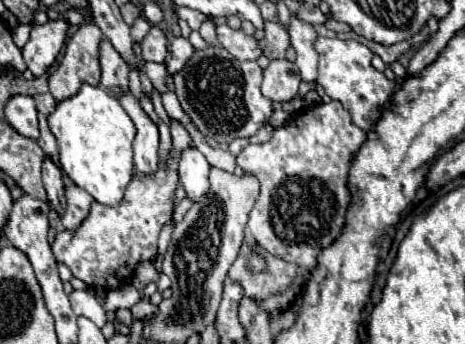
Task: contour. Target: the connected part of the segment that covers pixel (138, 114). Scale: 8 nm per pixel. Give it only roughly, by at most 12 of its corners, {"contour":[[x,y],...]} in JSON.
{"contour":[[127,92],[119,98],[133,120],[135,174],[157,170],[159,132],[139,102]]}

